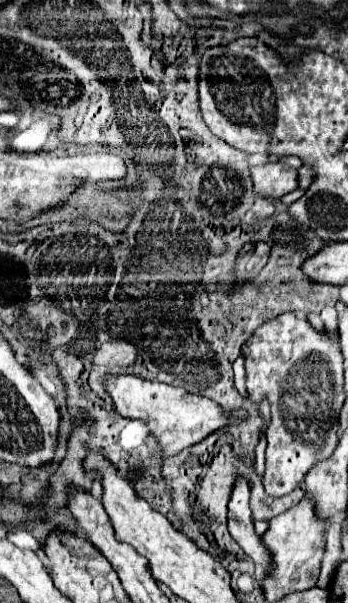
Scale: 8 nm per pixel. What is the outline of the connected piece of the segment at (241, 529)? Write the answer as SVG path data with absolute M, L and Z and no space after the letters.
M237 478L229 500L229 534L259 568L271 570L271 552L263 546L261 536L255 532L249 510L249 488L243 478Z

